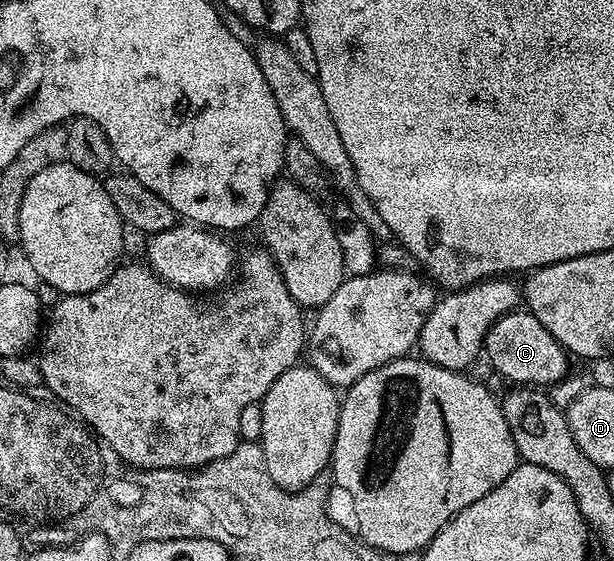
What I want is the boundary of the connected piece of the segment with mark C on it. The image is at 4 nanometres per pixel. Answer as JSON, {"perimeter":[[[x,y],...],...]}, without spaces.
{"perimeter":[[[527,310],[510,311],[498,318],[487,331],[484,352],[495,370],[518,386],[546,388],[562,381],[569,373],[567,351]]]}

